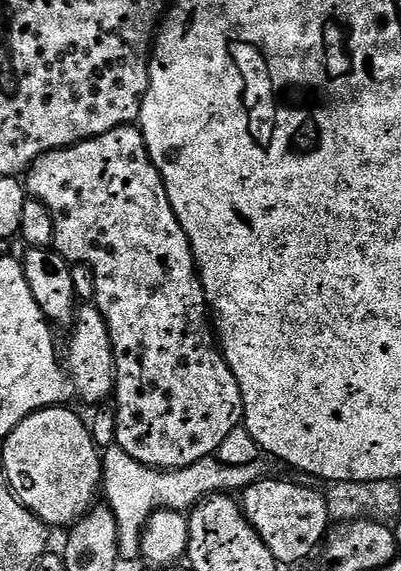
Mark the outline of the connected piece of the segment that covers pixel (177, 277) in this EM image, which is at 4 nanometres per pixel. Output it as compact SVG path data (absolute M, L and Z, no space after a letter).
M138 125L118 126L96 138L79 142L75 146L67 146L63 150L54 150L43 154L32 164L25 174L25 189L32 199L35 198L51 213L51 222L55 225L53 246L62 258L72 264L84 262L91 269L91 278L95 281L94 305L101 312L107 325L111 351L115 357L115 388L113 403L115 402L115 438L114 445L120 446L133 460L146 466L158 466L161 470L179 470L202 458L218 455L221 444L233 428L243 422L243 397L241 388L224 360L220 347L217 345L216 335L213 333L212 323L209 321L209 307L203 285L199 279L199 272L195 269L195 253L191 250L191 242L187 233L177 220L173 208L167 199L167 190L163 186L163 178L157 168L151 163L147 155L147 146L143 143L143 134Z

